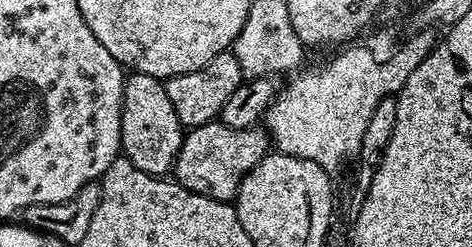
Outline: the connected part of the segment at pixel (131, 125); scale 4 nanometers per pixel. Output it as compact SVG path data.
M129 73L124 79L124 115L120 133L123 157L130 159L134 168L142 168L142 172L167 175L176 165L178 148L182 148L185 133L186 127L178 120L170 96L166 96L164 82L149 74Z

